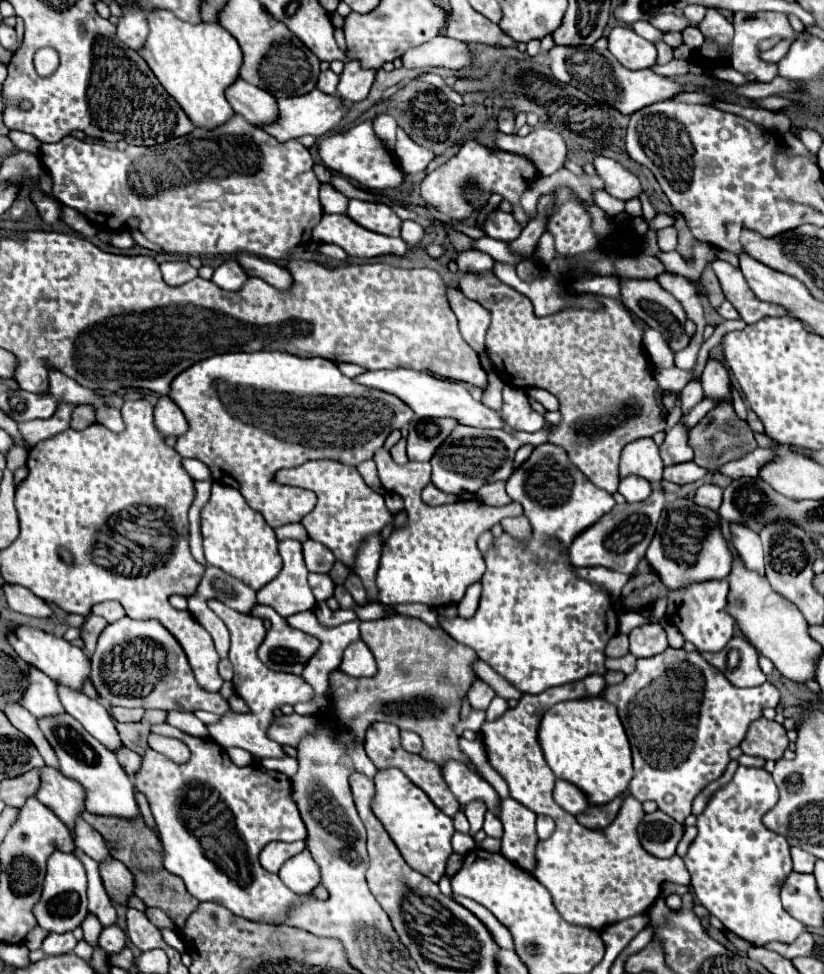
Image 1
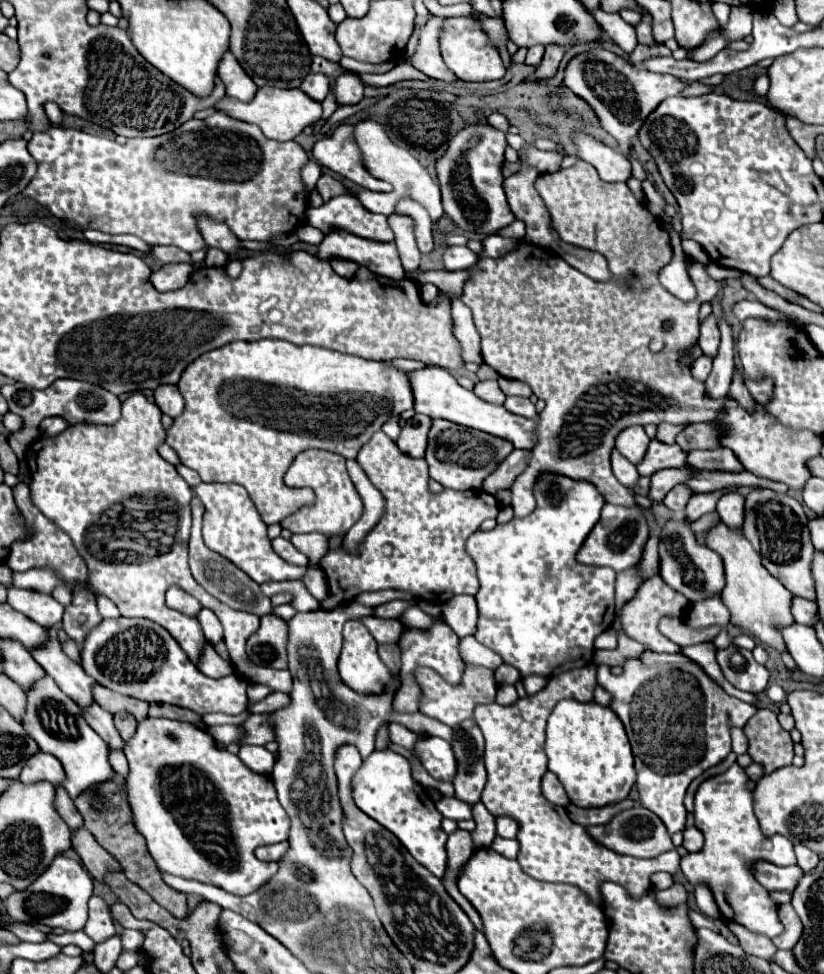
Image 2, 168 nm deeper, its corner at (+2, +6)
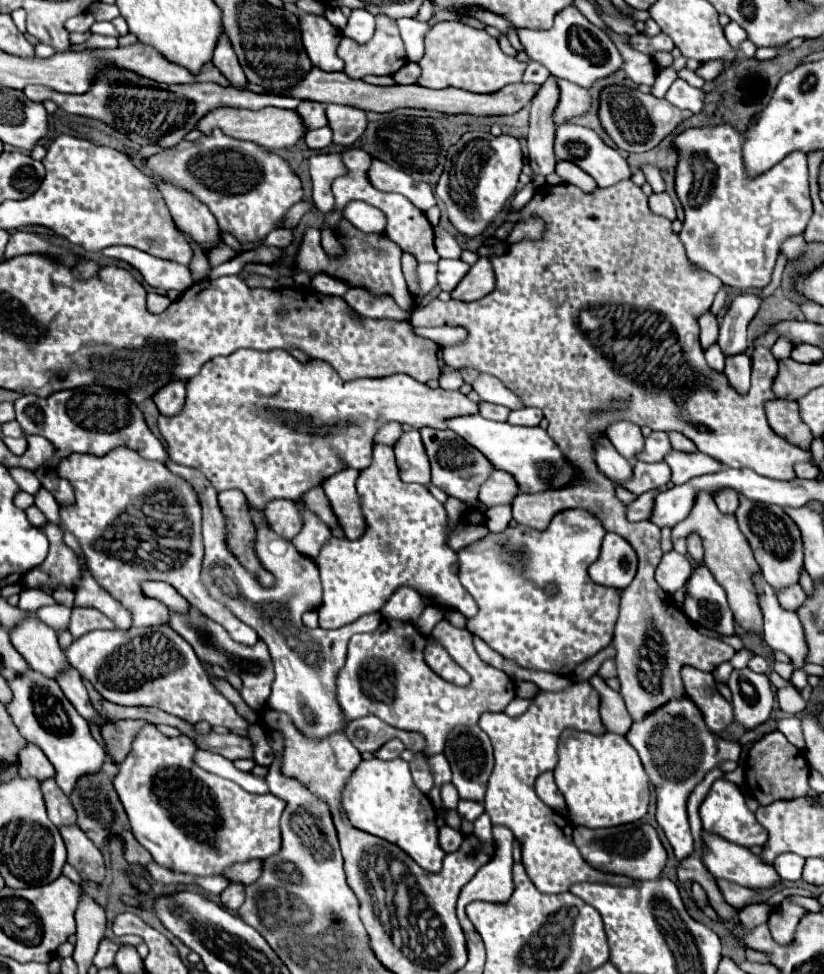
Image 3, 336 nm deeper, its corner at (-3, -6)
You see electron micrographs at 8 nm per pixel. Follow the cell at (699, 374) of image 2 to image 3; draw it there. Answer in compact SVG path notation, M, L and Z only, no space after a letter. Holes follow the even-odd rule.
M713 343L711 347L705 349L705 359L707 359L707 363L709 363L715 371L723 371L723 367L725 367L725 355L721 353L721 349L719 349L717 343Z

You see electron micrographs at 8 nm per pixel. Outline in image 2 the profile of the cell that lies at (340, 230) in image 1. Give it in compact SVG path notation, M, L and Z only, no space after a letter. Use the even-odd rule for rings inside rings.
M330 229L324 235L322 245L318 247L318 257L330 259L332 255L342 259L352 259L360 265L368 263L366 265L368 269L394 281L400 281L406 277L394 241L380 243L380 241L358 237L344 229Z

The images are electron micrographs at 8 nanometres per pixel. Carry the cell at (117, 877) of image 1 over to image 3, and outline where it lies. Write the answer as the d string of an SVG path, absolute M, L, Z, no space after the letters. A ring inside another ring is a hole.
M63 825L59 827L59 831L67 847L67 863L73 865L83 879L101 883L105 877L105 863L101 851L77 825Z

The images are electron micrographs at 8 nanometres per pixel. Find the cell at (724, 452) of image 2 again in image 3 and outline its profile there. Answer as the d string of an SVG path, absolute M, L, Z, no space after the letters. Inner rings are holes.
M671 449L665 457L665 463L671 469L671 483L675 483L675 485L687 483L689 479L699 477L699 475L707 475L711 471L723 469L723 465L719 461L715 461L713 457L709 457L701 451L685 453L685 451Z

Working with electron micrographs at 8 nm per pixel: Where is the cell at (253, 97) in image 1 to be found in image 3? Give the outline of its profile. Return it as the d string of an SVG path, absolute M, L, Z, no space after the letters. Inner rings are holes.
M225 33L219 37L219 43L217 43L215 51L213 51L211 61L213 61L213 59L215 59L215 67L217 67L235 87L245 89L247 79L245 79L245 75L243 75L243 69L241 69L241 65L239 65L239 61L237 61L237 55L235 55L235 51L233 51L233 47L231 47L231 43L229 43L229 39L227 39Z

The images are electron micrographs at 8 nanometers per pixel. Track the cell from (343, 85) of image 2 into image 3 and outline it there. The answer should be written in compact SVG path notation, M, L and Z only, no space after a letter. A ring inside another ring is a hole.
M325 105L327 125L333 131L335 145L353 145L367 127L365 111L355 111L355 107L339 107L339 105Z

